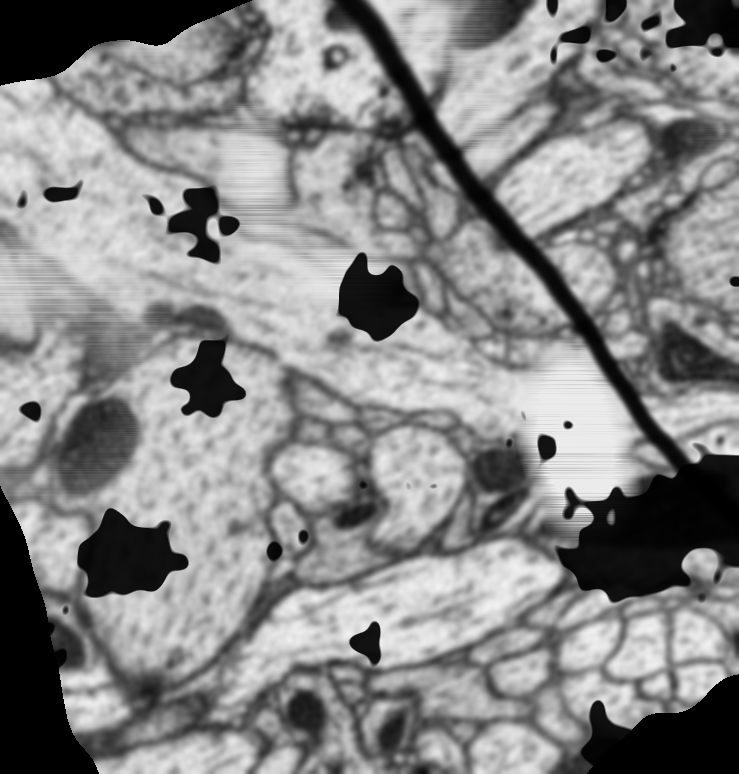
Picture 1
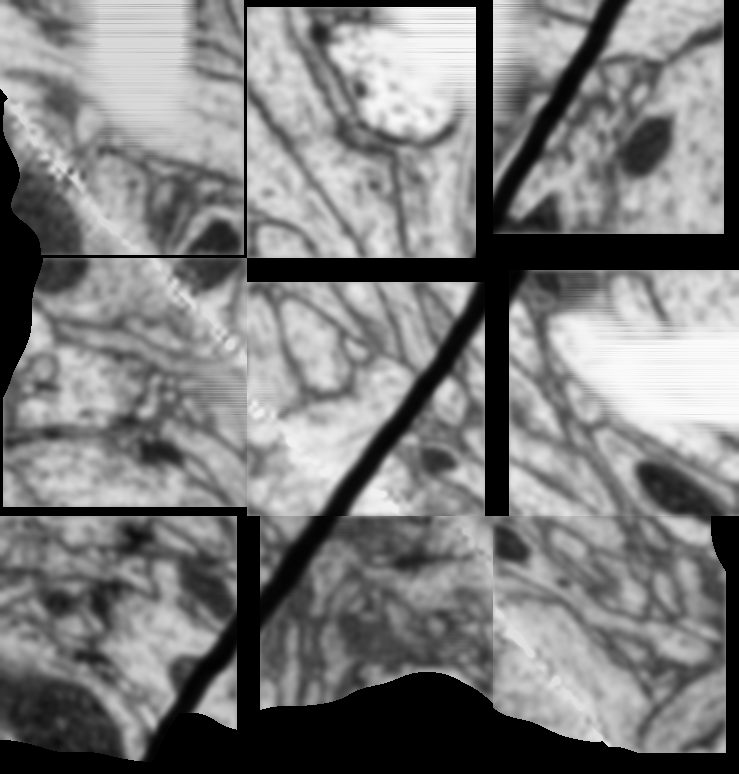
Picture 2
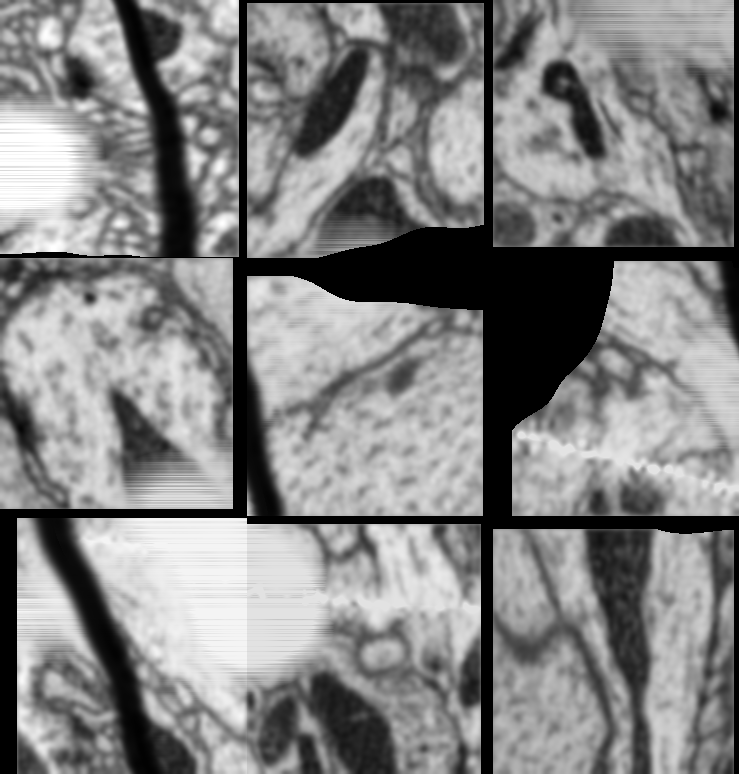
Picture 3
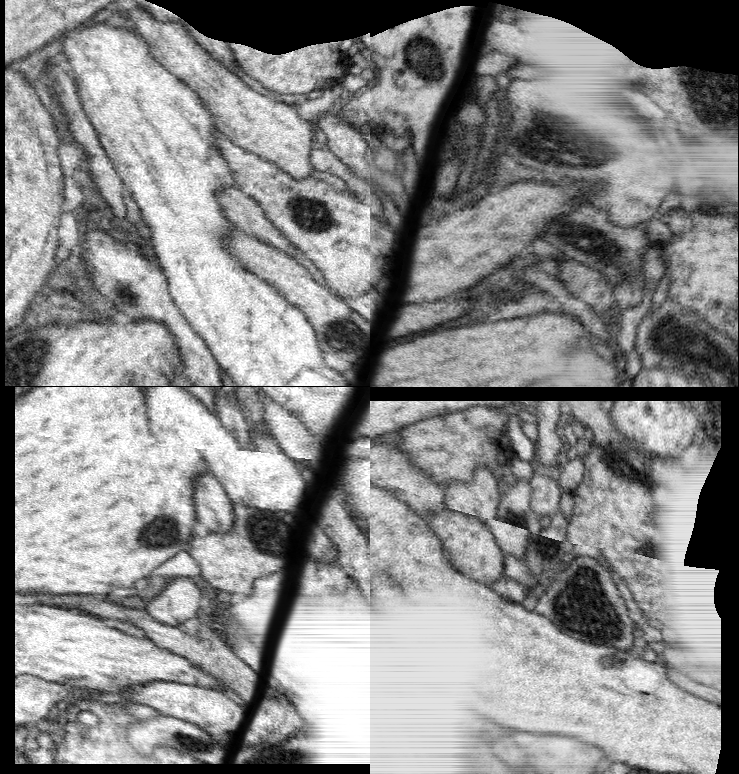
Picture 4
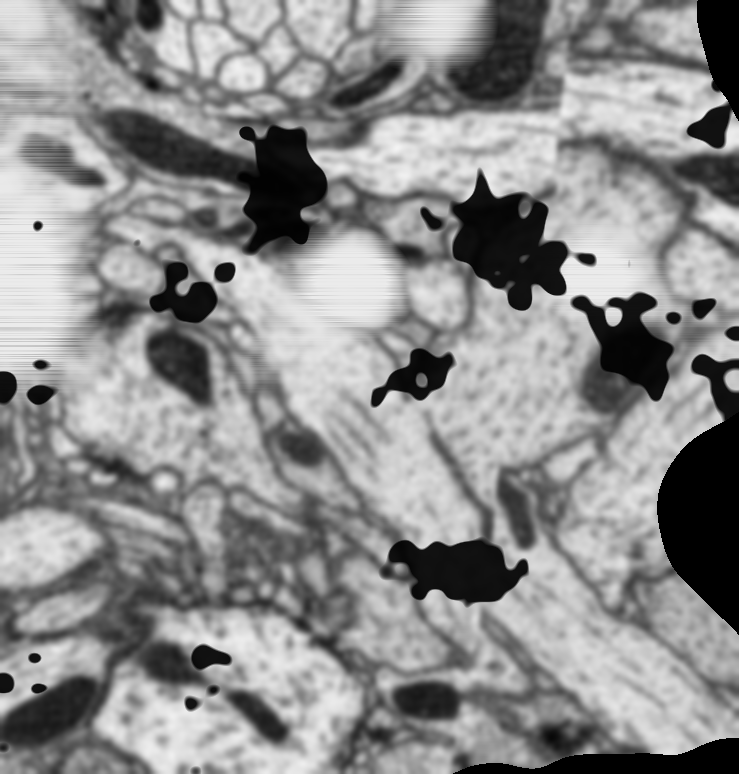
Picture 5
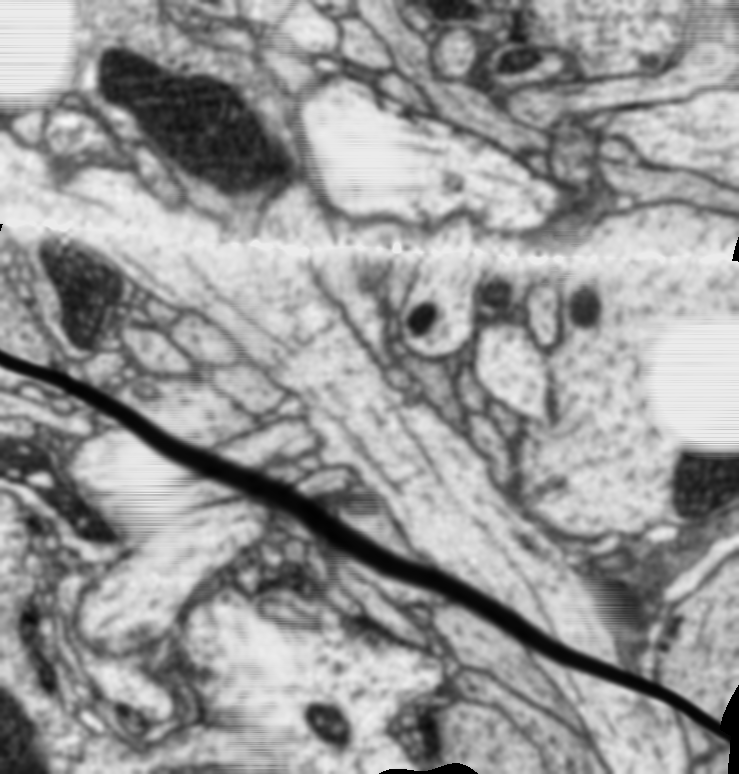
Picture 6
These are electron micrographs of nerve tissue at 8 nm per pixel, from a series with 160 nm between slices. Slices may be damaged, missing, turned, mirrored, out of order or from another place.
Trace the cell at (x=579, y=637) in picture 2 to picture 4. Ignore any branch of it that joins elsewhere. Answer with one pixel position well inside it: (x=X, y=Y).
(x=274, y=131)

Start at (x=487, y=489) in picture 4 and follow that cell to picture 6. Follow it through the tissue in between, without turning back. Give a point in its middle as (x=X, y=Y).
(x=151, y=346)

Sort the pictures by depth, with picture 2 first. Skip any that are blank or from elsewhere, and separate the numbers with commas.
2, 4, 6, 1, 5, 3

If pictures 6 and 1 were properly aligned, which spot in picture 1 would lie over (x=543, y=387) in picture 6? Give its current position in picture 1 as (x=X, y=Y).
(x=252, y=456)

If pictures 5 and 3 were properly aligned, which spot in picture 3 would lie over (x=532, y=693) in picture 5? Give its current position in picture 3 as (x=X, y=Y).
(x=637, y=380)

